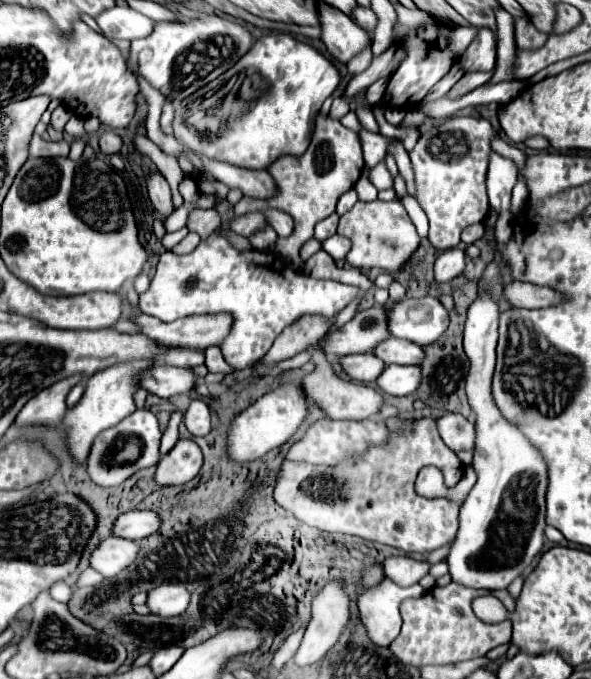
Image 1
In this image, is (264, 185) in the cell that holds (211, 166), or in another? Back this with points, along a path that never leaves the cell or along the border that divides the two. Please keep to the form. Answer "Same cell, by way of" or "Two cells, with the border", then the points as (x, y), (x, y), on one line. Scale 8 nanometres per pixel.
Same cell, by way of (238, 179)

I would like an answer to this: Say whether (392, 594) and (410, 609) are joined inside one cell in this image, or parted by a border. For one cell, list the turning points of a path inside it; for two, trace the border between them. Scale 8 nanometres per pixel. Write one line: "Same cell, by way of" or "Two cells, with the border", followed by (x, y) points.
Two cells, with the border (389, 648), (389, 645), (391, 645), (391, 643), (399, 636), (402, 627), (402, 617), (400, 614), (401, 603), (408, 598), (422, 597), (426, 592)

